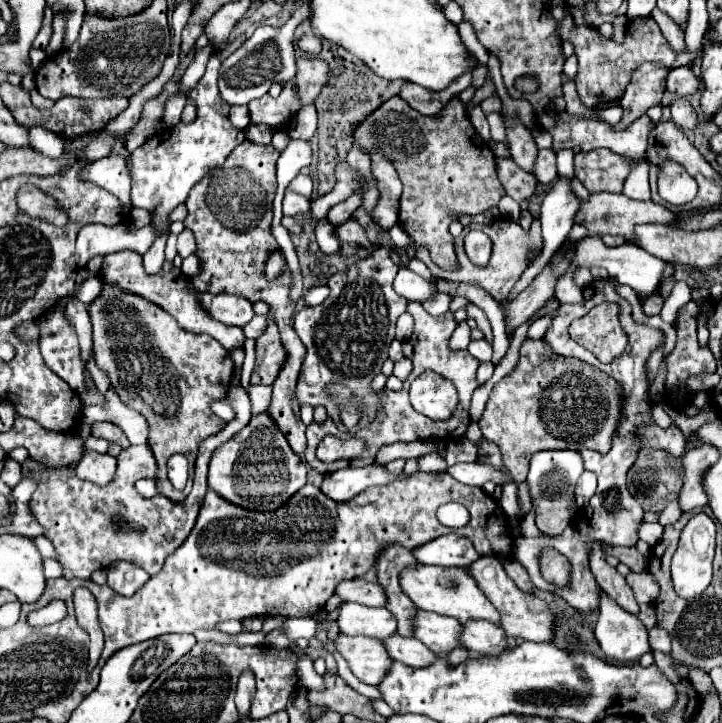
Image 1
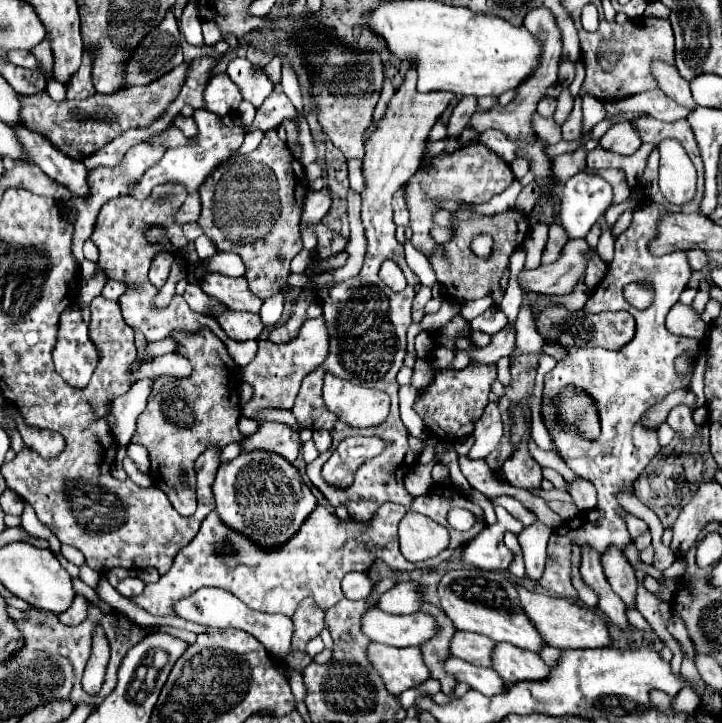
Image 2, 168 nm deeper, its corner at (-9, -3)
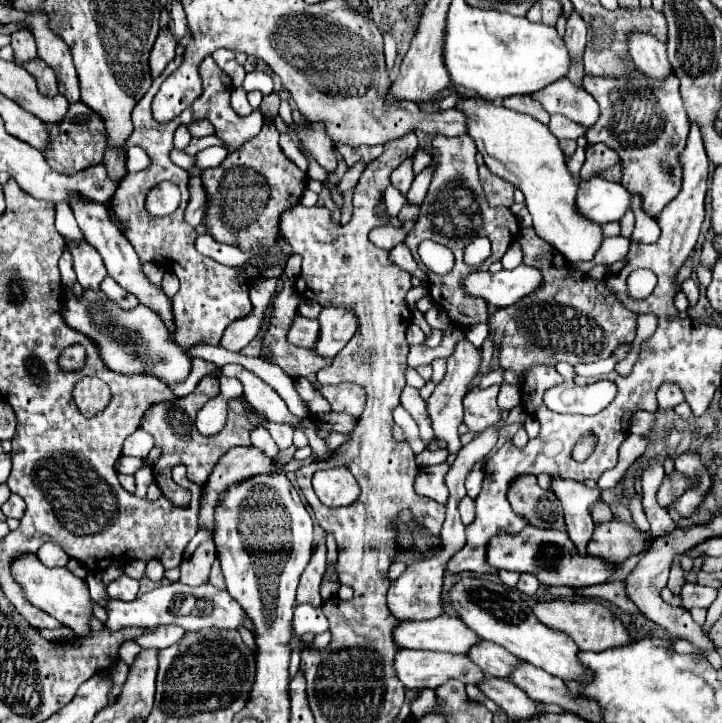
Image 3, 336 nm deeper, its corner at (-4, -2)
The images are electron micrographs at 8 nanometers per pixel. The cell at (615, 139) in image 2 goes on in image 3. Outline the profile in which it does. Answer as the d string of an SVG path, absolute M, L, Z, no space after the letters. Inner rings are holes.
M594 144L586 148L586 162L580 170L580 178L592 178L592 176L600 176L600 172L608 170L610 166L618 164L618 154L614 154L614 150L610 150L608 146L602 144Z

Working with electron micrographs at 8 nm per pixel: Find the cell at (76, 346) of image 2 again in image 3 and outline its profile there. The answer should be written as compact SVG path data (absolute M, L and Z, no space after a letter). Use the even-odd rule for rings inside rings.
M70 346L70 348L64 350L64 354L62 354L62 358L60 358L60 366L62 366L64 370L68 370L68 372L74 372L74 370L82 368L84 358L86 358L86 356L84 356L82 346Z

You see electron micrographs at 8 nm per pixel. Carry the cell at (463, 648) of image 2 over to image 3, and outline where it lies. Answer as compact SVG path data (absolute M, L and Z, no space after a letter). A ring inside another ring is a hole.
M482 640L482 646L478 646L478 650L470 652L468 656L476 666L482 668L486 676L494 678L510 678L514 668L520 666L520 658L510 654L506 648L486 640Z

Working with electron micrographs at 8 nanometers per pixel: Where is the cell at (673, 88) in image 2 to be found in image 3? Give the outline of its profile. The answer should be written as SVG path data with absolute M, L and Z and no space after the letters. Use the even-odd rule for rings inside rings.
M630 30L626 34L626 42L632 60L646 76L662 80L670 72L672 66L666 56L666 42L660 42L656 36L638 30Z

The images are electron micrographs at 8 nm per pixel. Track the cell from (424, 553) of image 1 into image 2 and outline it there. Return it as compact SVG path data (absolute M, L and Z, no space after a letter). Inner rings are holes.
M495 505L495 513L497 523L487 525L475 539L471 539L459 549L459 559L463 563L469 563L485 571L497 571L497 569L503 571L509 567L513 555L511 551L507 551L503 543L503 533L513 531L517 535L523 529L523 525L515 517L507 515L503 507Z

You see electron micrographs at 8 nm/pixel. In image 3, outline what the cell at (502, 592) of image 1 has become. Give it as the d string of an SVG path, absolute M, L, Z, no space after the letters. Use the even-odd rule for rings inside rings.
M552 600L552 602L538 602L536 606L532 606L532 612L536 614L536 618L560 632L566 632L574 638L574 642L578 644L580 650L592 650L592 652L602 652L606 648L618 648L618 646L626 646L630 642L634 642L634 638L628 634L628 630L624 628L622 620L610 612L602 602L596 600Z

